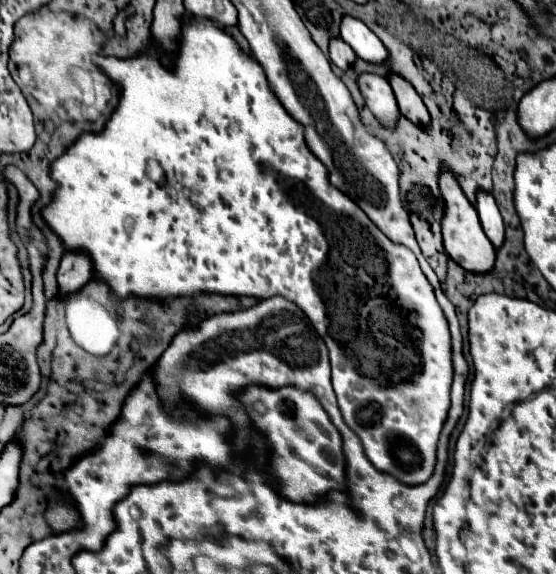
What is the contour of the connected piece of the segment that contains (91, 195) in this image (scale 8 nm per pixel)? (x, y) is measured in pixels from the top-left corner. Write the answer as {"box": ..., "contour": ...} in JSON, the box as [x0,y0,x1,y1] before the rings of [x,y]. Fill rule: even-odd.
{"box":[44,17,454,485],"contour":[[[186,17],[184,29],[182,29],[182,41],[180,41],[180,53],[174,61],[174,71],[166,71],[160,63],[160,49],[152,45],[150,53],[144,57],[134,59],[116,59],[116,57],[96,57],[94,63],[104,69],[104,73],[120,85],[120,105],[112,113],[112,119],[106,123],[102,133],[84,133],[62,157],[58,157],[52,163],[52,179],[60,185],[54,191],[54,201],[44,209],[44,219],[50,225],[50,229],[64,241],[68,251],[84,249],[90,253],[94,261],[94,277],[104,279],[110,283],[112,291],[126,299],[128,295],[138,297],[178,297],[178,295],[194,295],[196,291],[210,291],[210,293],[222,293],[222,295],[254,295],[256,299],[266,299],[272,295],[282,295],[294,301],[312,321],[320,337],[324,339],[328,351],[330,351],[330,363],[332,363],[332,385],[338,397],[340,413],[346,421],[346,425],[358,435],[362,441],[364,453],[368,455],[370,463],[392,477],[396,477],[404,485],[420,485],[432,477],[432,469],[436,465],[436,445],[440,431],[444,427],[444,421],[448,417],[450,409],[450,385],[454,377],[452,369],[452,341],[450,341],[450,329],[448,321],[436,301],[434,289],[426,275],[422,273],[418,259],[414,253],[408,251],[408,247],[392,243],[368,217],[362,213],[354,201],[344,197],[336,187],[328,181],[326,167],[312,157],[304,143],[304,127],[286,113],[286,109],[276,101],[272,95],[266,75],[258,61],[254,57],[242,55],[240,47],[232,37],[228,37],[222,27],[216,21],[210,19],[198,19],[198,17]],[[150,179],[158,179],[164,183],[156,183]],[[330,241],[336,245],[332,247]],[[384,287],[394,287],[396,299],[392,293]]]}

